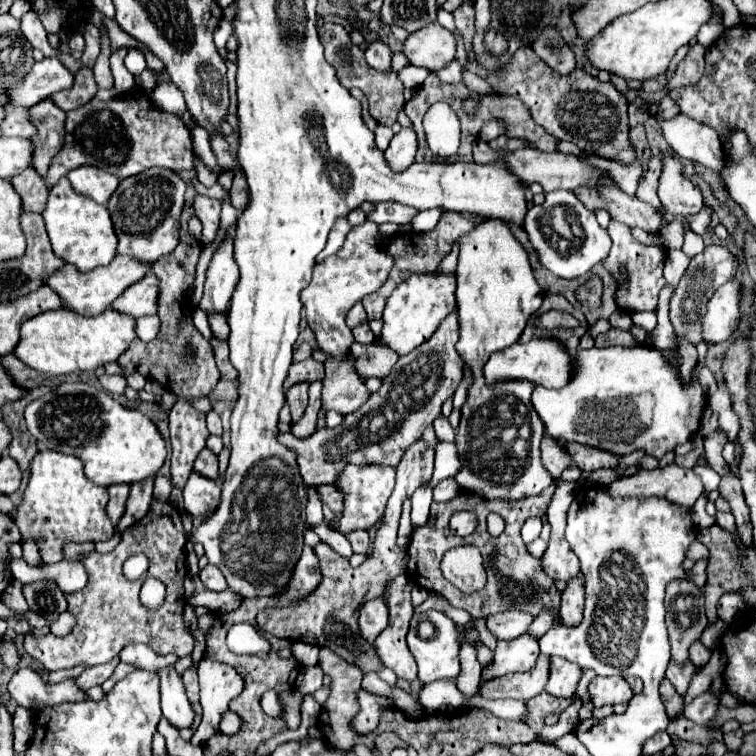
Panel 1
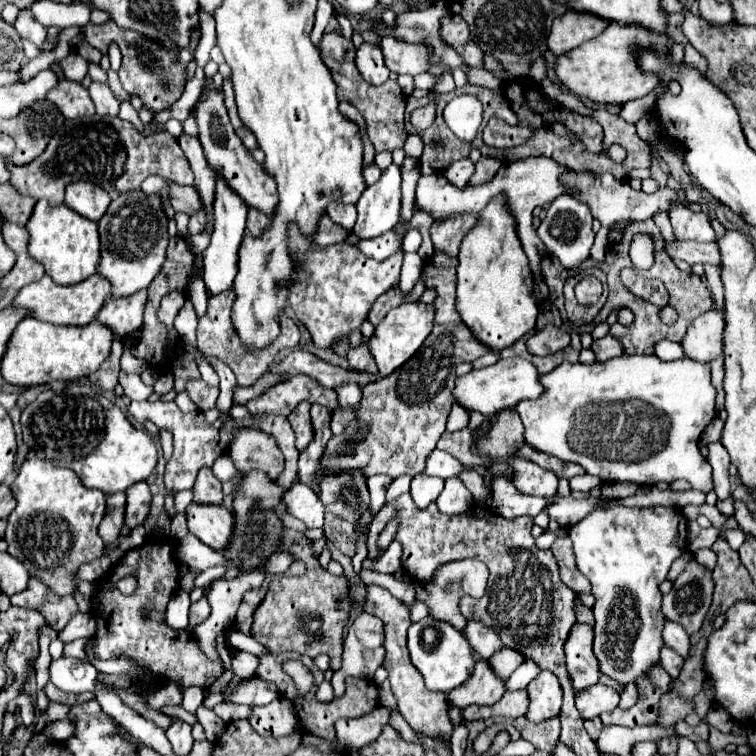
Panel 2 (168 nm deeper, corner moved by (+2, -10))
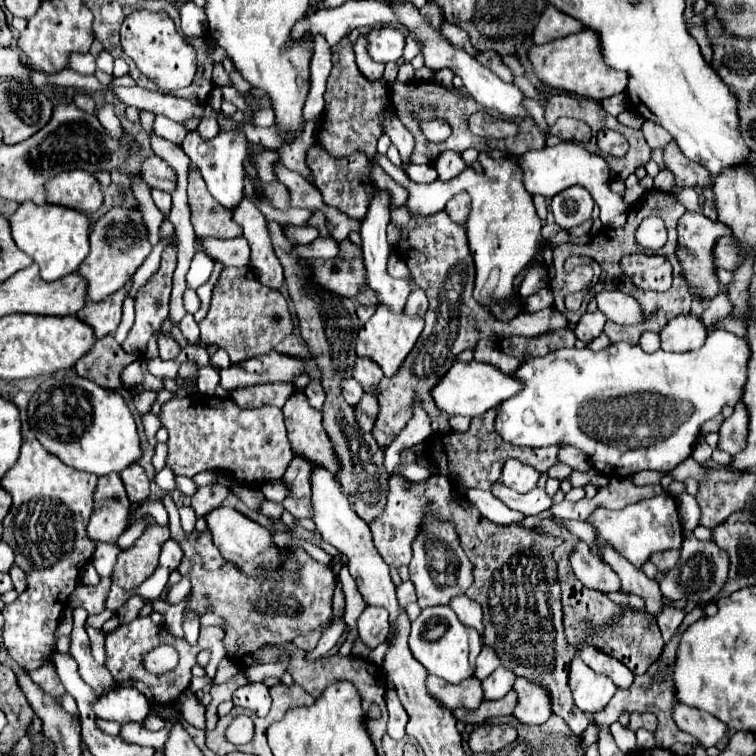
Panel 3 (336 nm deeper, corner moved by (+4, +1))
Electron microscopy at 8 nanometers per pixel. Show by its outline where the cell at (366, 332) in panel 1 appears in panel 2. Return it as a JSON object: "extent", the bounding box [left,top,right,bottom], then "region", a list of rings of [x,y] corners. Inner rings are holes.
{"extent":[347,340,377,372],"region":[[[363,340],[363,344],[359,344],[359,346],[349,348],[347,350],[347,360],[349,360],[349,366],[355,368],[355,370],[359,370],[359,372],[363,372],[363,370],[377,372],[375,358],[371,356],[371,352],[367,348],[367,340]]]}

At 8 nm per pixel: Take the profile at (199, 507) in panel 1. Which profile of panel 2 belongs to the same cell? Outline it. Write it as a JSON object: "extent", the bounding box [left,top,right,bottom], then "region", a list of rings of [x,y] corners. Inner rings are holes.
{"extent":[185,502,233,550],"region":[[[191,502],[185,510],[187,528],[195,534],[203,544],[213,550],[223,550],[231,536],[233,516],[223,504],[195,504]]]}

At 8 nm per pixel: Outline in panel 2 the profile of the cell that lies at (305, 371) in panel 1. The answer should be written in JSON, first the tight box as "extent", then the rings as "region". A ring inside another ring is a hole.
{"extent":[247,376,337,416],"region":[[[295,376],[285,382],[275,384],[273,388],[263,392],[255,400],[249,400],[247,410],[257,416],[263,416],[263,414],[289,416],[301,400],[317,402],[317,394],[319,394],[321,406],[327,406],[329,410],[337,408],[335,390],[329,390],[329,388],[323,388],[321,384],[315,384],[315,380],[311,380],[309,376]]]}

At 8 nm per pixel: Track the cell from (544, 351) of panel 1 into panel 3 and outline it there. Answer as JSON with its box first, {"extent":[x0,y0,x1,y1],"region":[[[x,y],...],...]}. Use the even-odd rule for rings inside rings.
{"extent":[431,361,523,417],"region":[[[455,361],[451,365],[451,369],[441,377],[441,381],[431,389],[431,397],[437,405],[437,409],[447,417],[455,417],[455,415],[477,417],[477,415],[501,405],[505,399],[513,397],[515,393],[519,393],[521,387],[523,385],[513,375],[501,373],[493,365],[479,363],[479,361],[471,361],[471,363]]]}

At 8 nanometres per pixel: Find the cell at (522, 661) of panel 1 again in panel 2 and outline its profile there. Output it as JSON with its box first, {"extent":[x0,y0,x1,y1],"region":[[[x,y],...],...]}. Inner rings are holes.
{"extent":[449,658,507,708],"region":[[[479,658],[475,662],[471,680],[467,680],[467,684],[461,684],[459,688],[451,690],[449,702],[457,708],[465,708],[469,704],[493,706],[507,692],[505,682],[507,680],[499,680],[499,676],[495,676],[495,670],[491,668],[489,660]]]}

